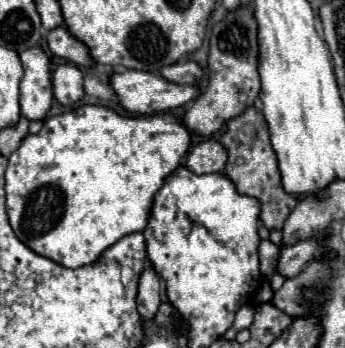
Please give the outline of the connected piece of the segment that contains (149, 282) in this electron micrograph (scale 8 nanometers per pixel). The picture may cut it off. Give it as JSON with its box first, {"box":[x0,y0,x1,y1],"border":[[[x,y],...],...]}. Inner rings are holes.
{"box":[137,265,161,319],"border":[[[149,265],[139,275],[139,289],[137,289],[137,311],[141,317],[151,319],[161,305],[161,279],[155,269]]]}

